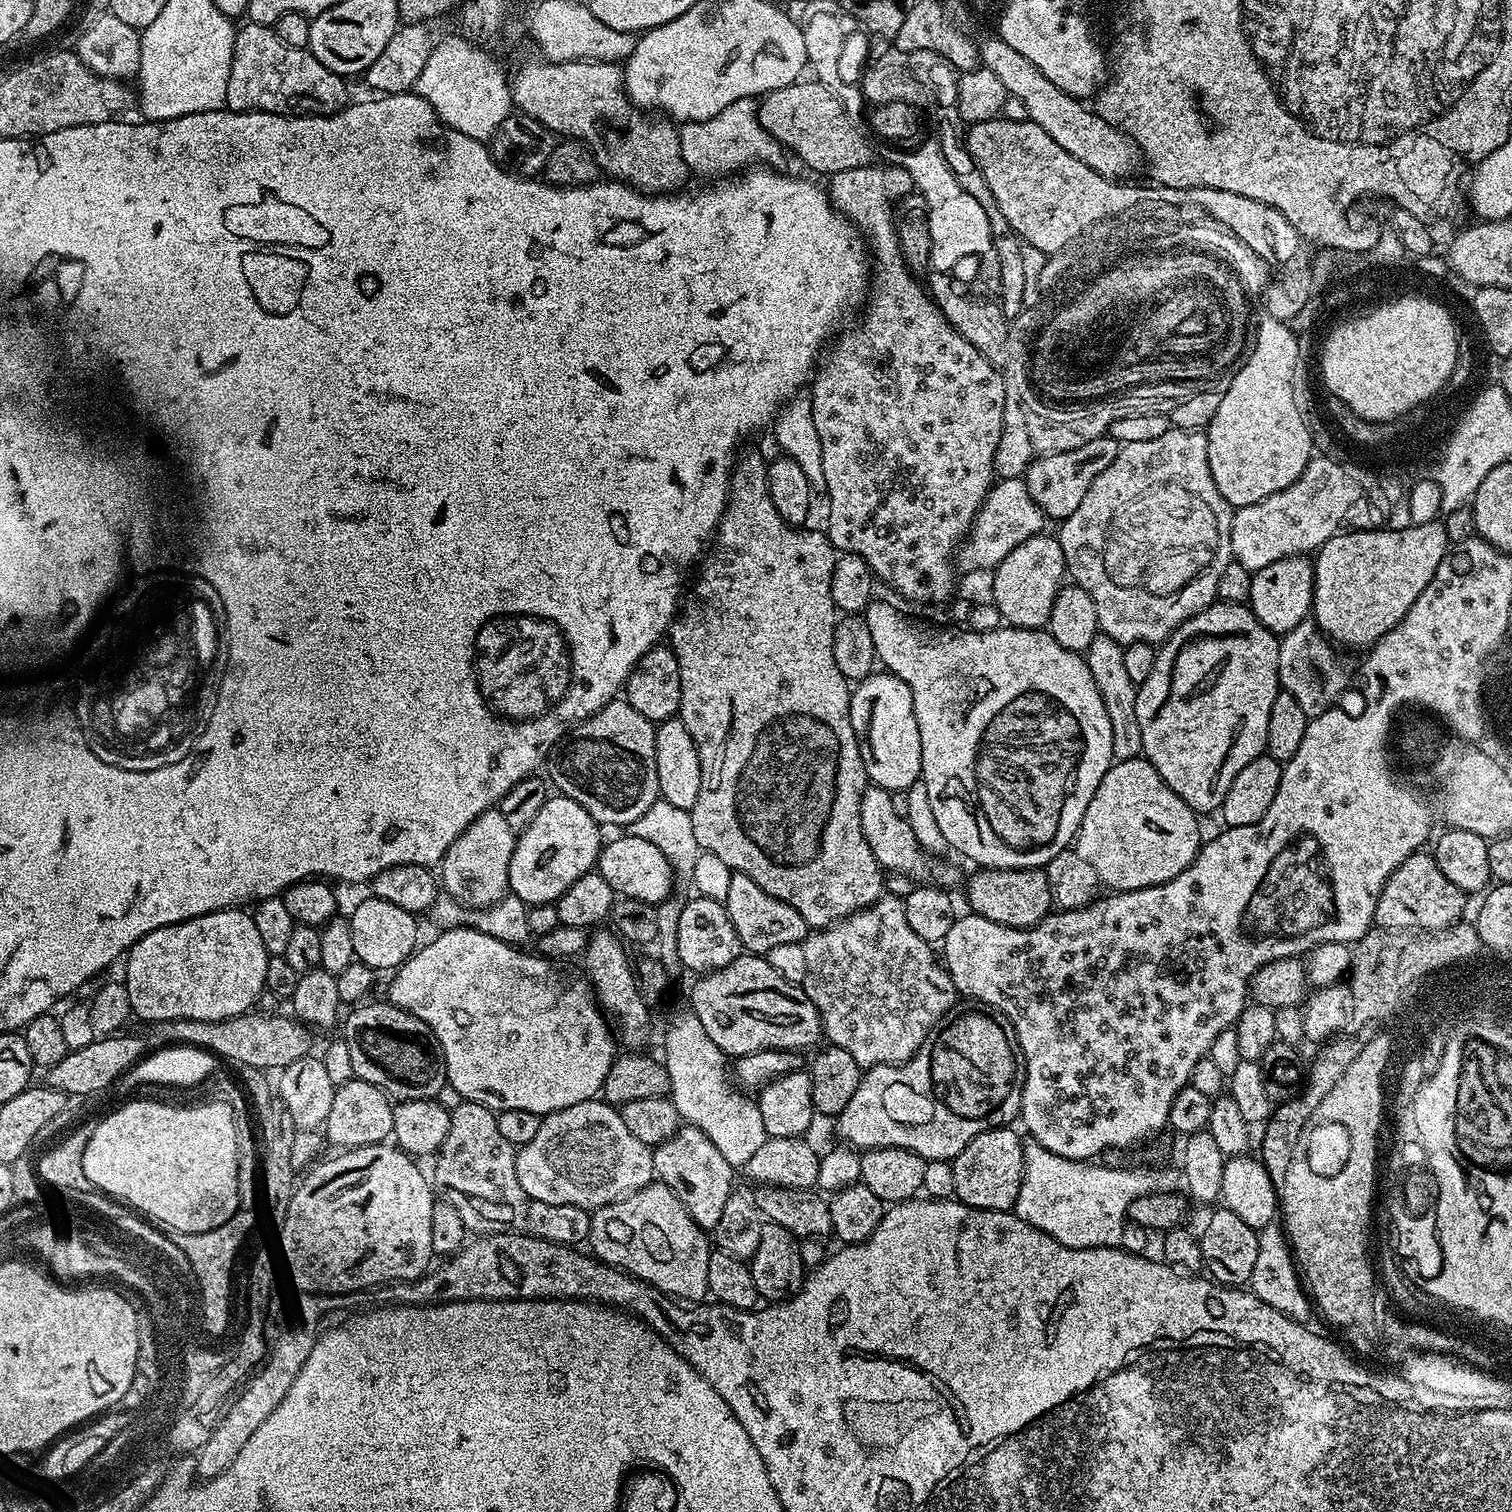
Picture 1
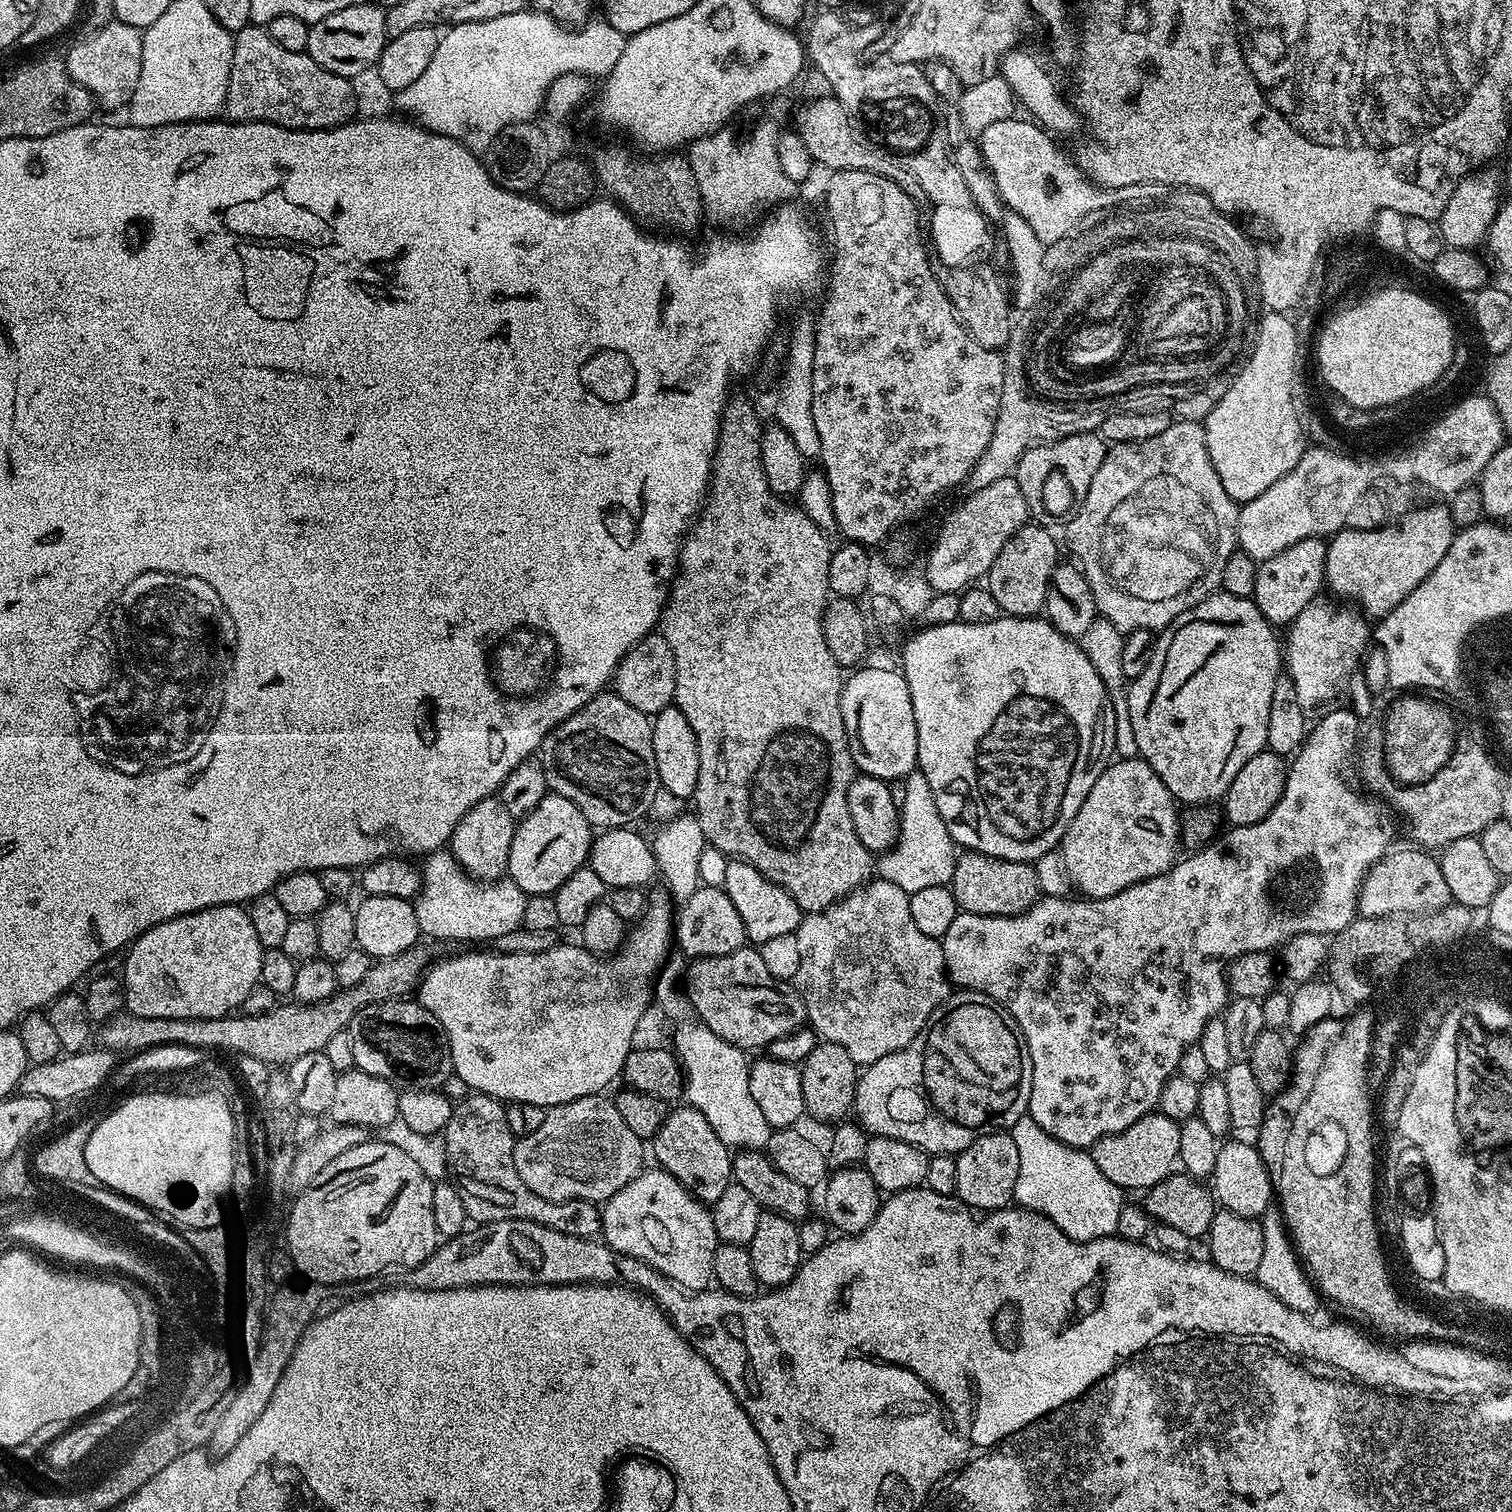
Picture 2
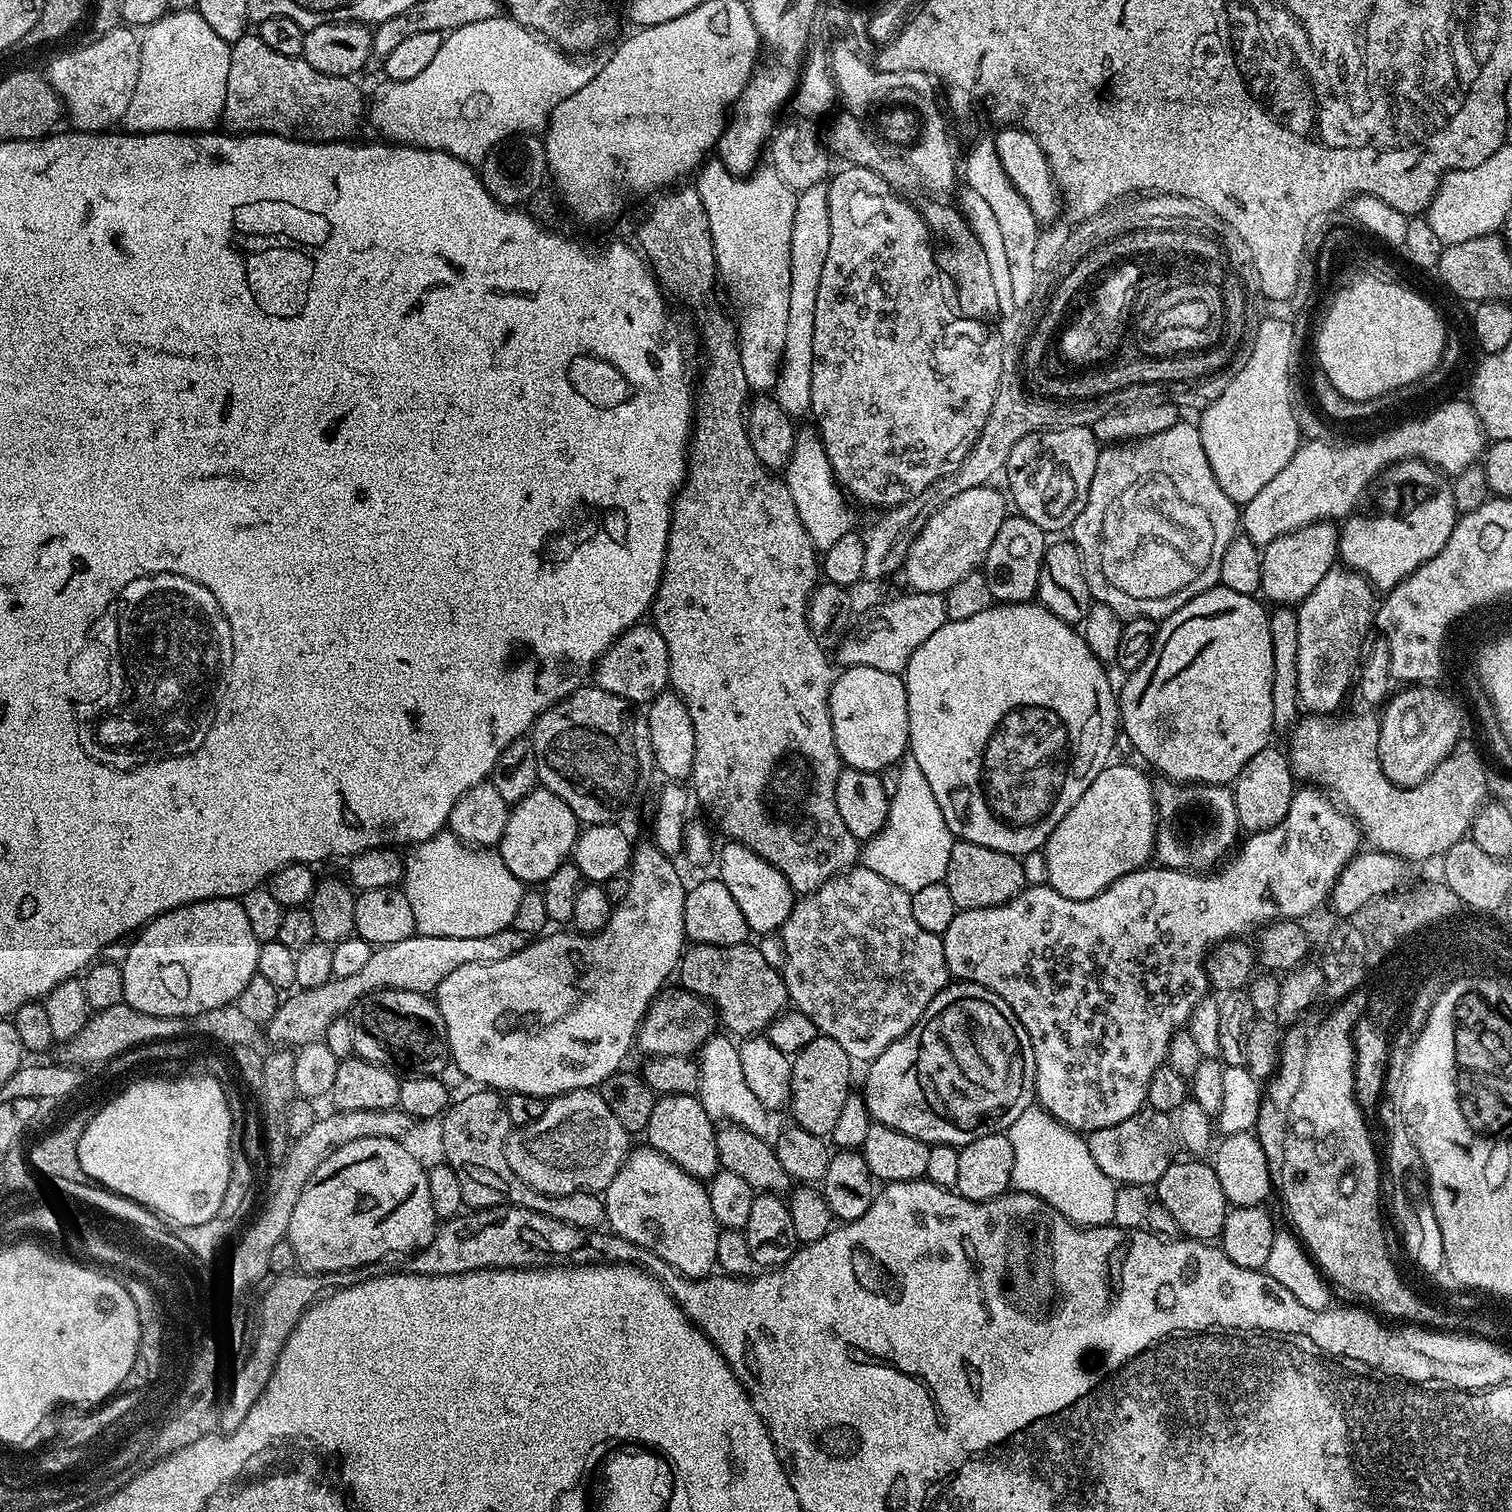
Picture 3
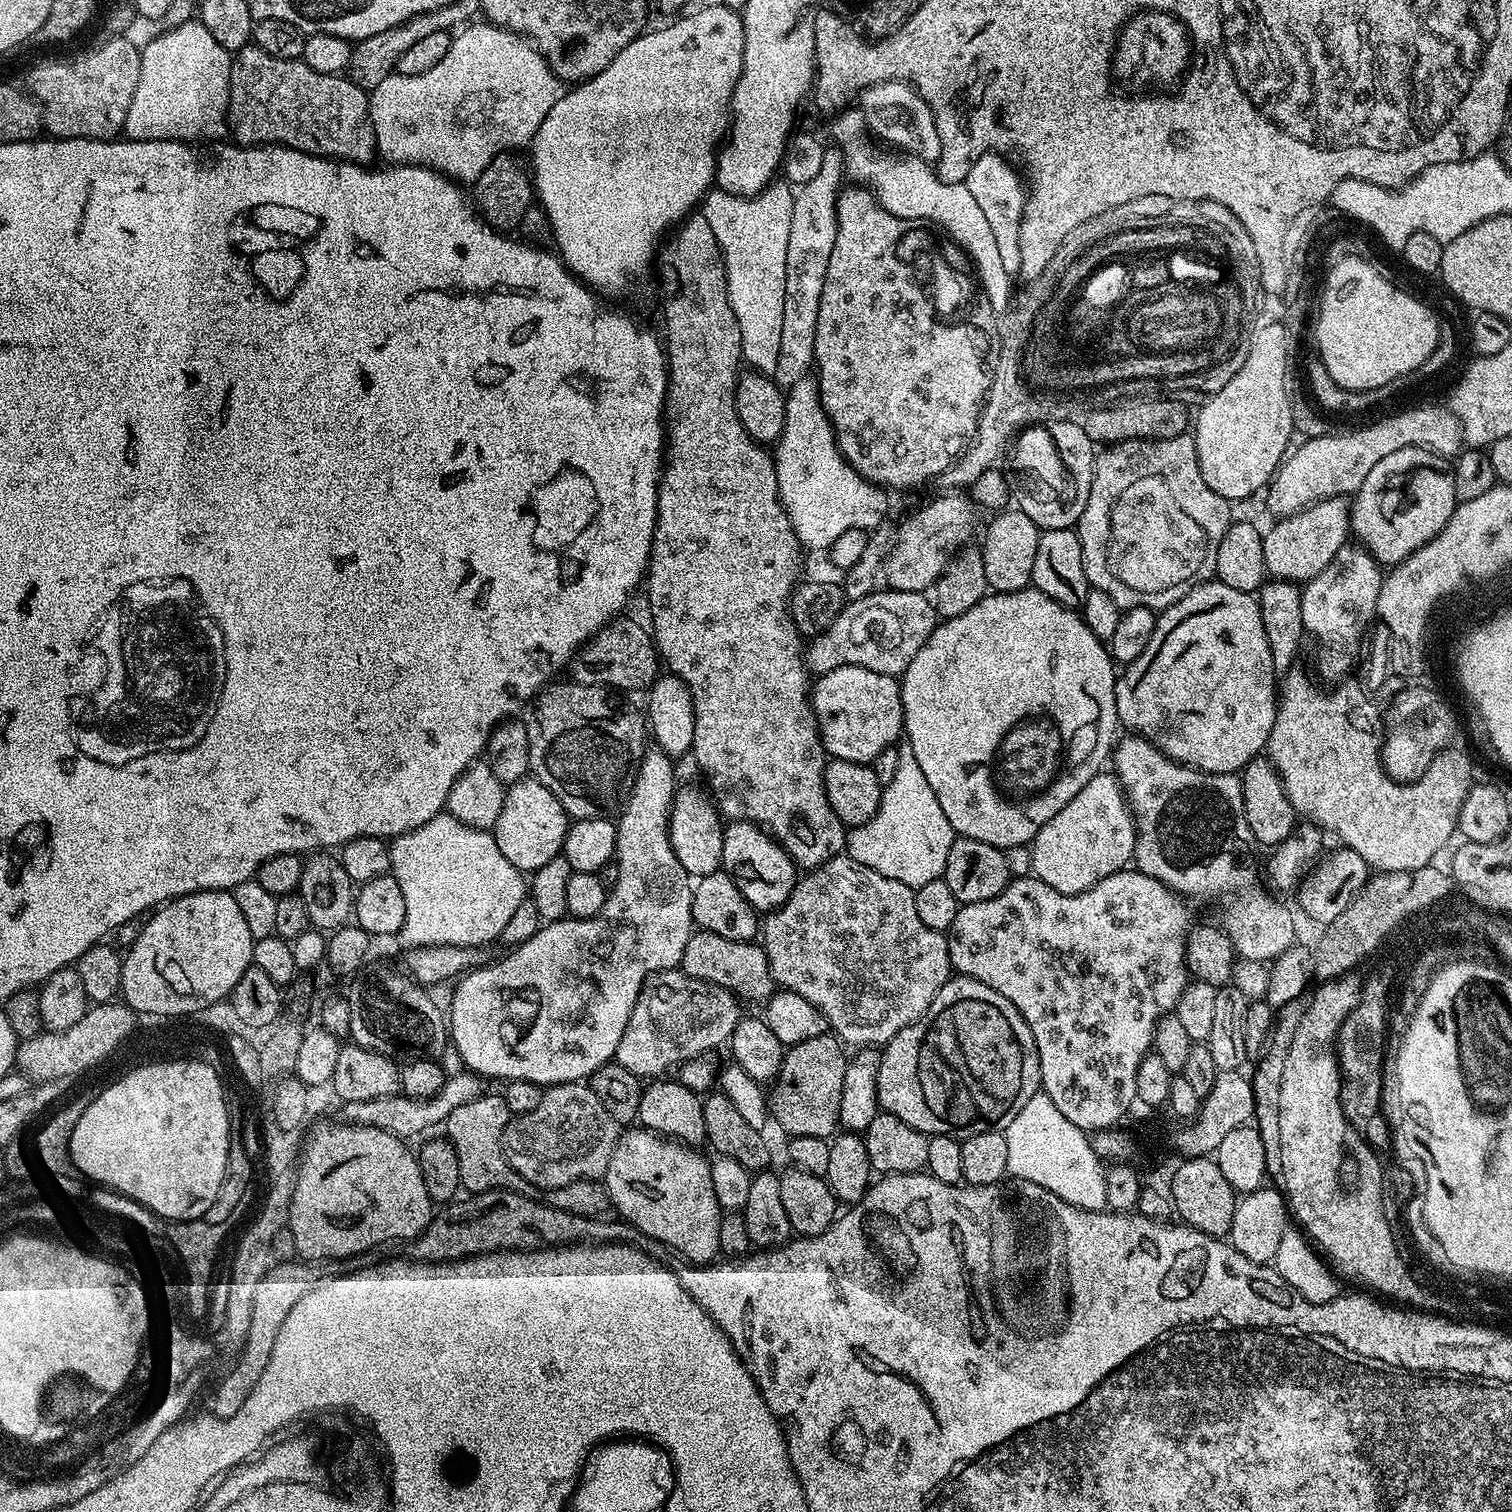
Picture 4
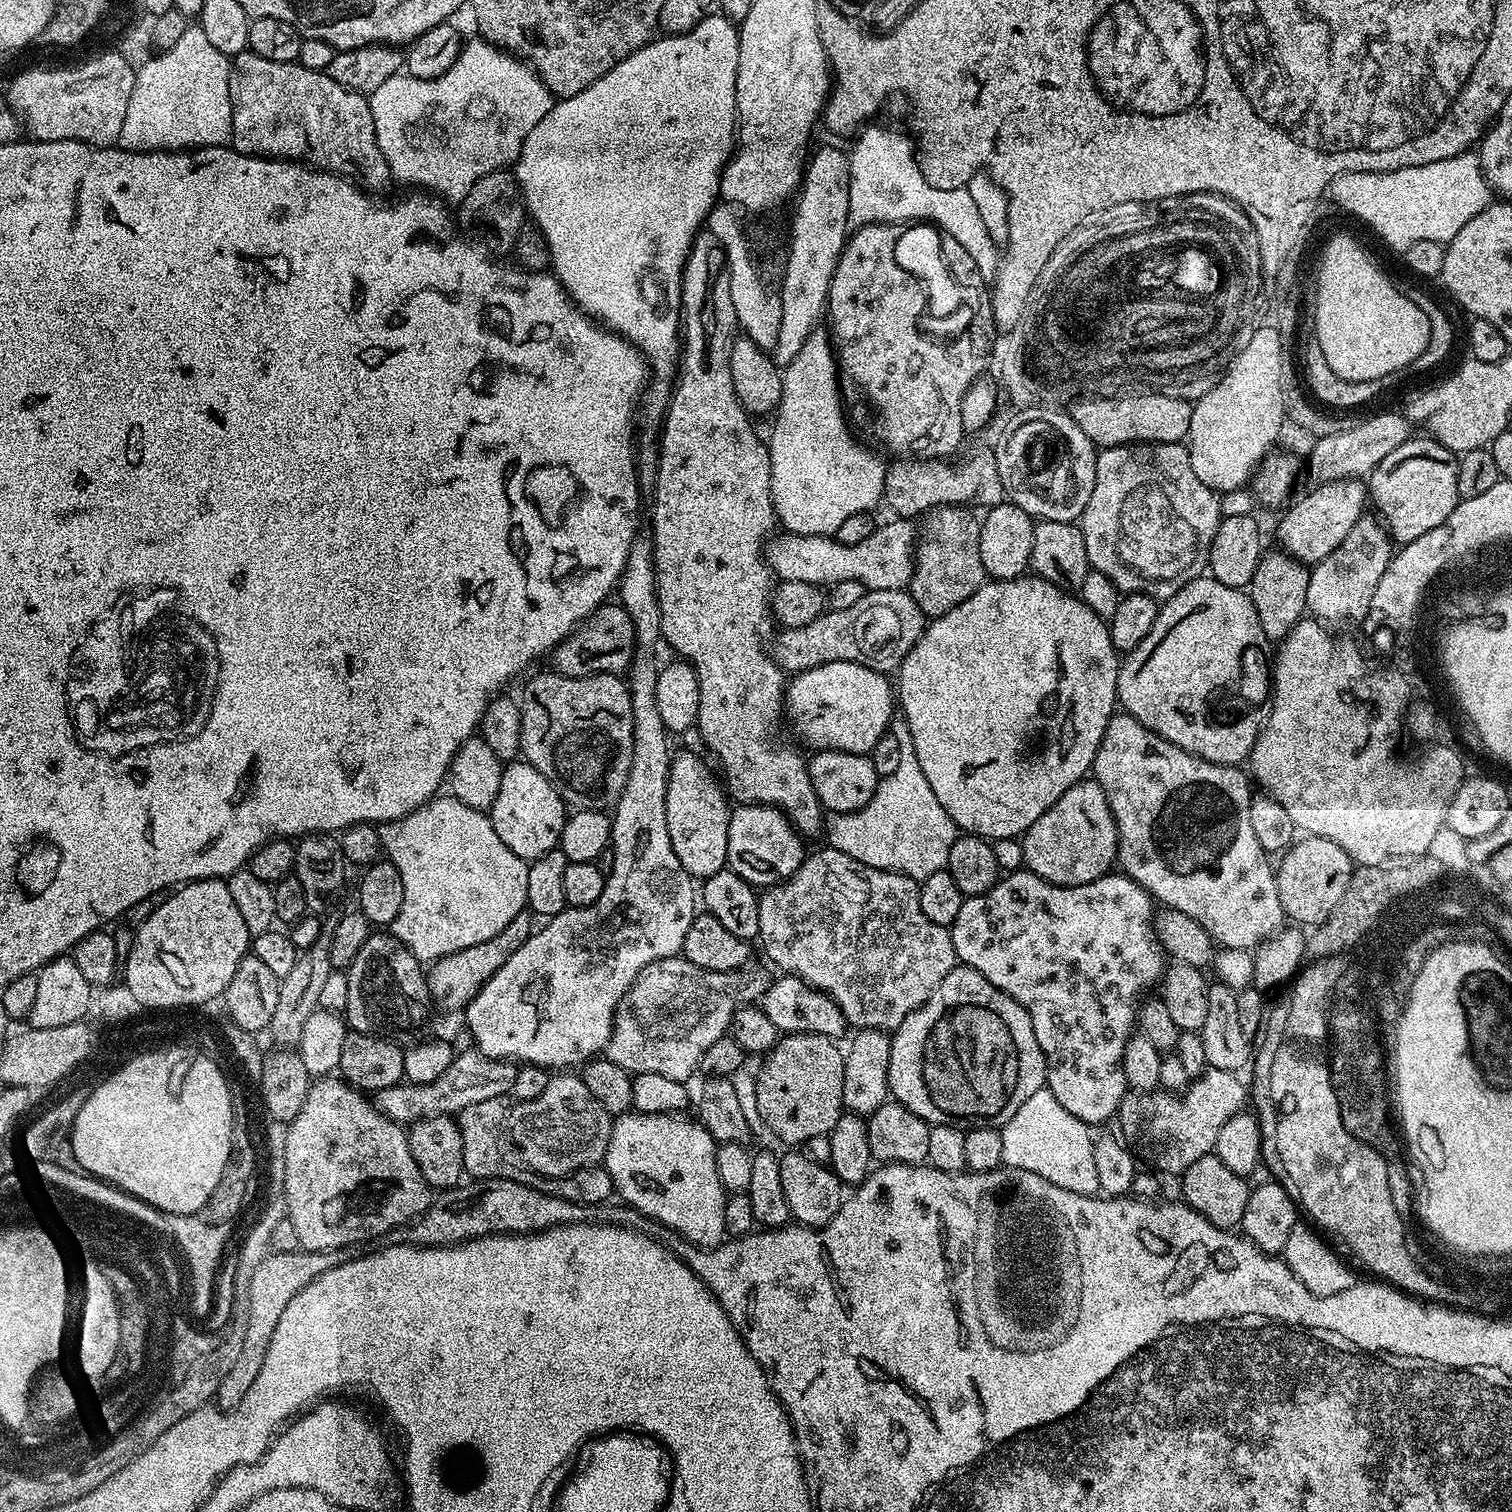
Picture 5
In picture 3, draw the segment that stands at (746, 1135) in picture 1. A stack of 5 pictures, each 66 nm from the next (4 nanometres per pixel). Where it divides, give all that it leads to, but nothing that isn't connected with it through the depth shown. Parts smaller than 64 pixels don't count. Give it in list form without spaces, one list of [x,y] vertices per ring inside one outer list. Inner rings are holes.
[[[713,1034],[698,1050],[698,1063],[700,1065],[699,1097],[706,1114],[712,1116],[713,1121],[720,1122],[727,1118],[740,1128],[752,1131],[763,1137],[768,1128],[769,1109],[754,1098],[750,1086],[746,1086],[746,1077],[742,1075],[742,1058],[740,1049],[727,1035]]]

